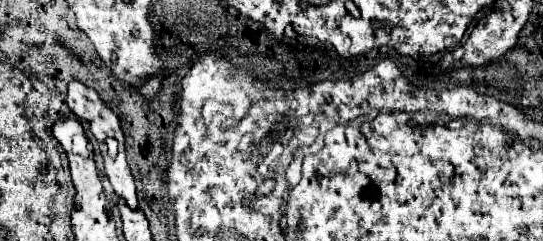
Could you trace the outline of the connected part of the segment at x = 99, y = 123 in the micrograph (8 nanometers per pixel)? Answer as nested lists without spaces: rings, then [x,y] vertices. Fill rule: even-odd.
[[[70,81],[66,87],[66,105],[78,119],[90,123],[90,131],[98,141],[104,141],[112,135],[118,139],[120,147],[124,147],[124,133],[120,129],[118,115],[112,113],[112,109],[100,99],[94,89],[86,87],[80,81]]]

